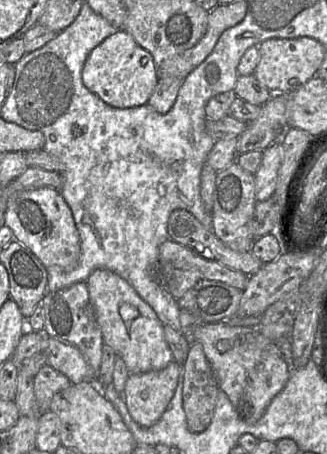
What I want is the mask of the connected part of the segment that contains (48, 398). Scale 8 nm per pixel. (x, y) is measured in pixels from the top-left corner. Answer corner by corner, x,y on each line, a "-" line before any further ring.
44,365
34,377
34,394
38,413
49,410
54,395
71,385
71,381
50,365

